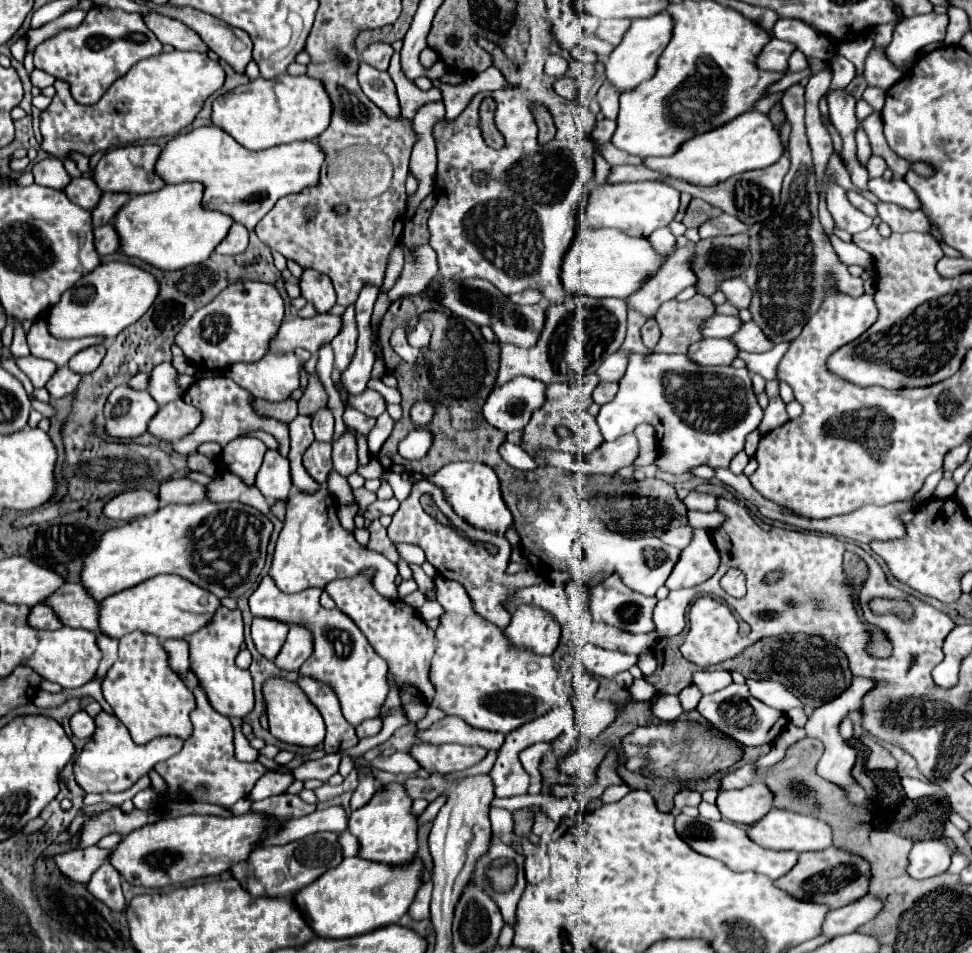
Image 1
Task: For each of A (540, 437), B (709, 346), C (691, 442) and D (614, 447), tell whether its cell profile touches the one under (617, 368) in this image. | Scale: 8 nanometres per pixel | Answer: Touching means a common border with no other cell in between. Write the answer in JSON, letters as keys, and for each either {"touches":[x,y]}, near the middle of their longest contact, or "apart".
{"A":{"touches":[598,376]},"B":"apart","C":{"touches":[625,369]},"D":"apart"}

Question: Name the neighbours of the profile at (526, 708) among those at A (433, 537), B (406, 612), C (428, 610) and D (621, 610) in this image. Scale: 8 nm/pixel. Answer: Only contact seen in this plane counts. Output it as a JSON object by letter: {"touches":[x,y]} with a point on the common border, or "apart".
{"A":{"touches":[471,600]},"B":{"touches":[430,668]},"C":{"touches":[442,608]},"D":"apart"}

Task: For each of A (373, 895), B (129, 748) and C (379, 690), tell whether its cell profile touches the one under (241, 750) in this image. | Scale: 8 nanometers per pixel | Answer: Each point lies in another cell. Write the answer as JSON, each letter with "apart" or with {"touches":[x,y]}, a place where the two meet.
{"A":"apart","B":"apart","C":"apart"}

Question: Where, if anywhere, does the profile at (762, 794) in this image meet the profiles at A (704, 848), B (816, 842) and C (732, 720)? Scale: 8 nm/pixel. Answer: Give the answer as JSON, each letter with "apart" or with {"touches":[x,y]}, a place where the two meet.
{"A":{"touches":[734,822]},"B":{"touches":[760,818]},"C":"apart"}

